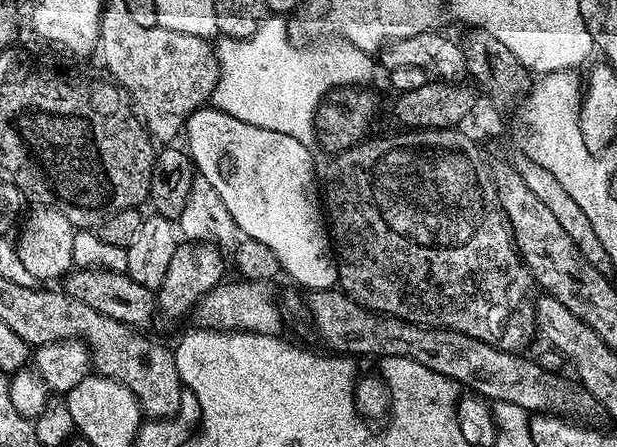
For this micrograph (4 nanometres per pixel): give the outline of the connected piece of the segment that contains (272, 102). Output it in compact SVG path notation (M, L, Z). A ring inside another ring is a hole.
M282 16L264 19L258 33L234 44L236 53L220 66L212 106L246 124L272 129L310 144L315 139L316 112L334 90L362 88L377 72L377 63L368 52L340 40L308 45L293 44Z

